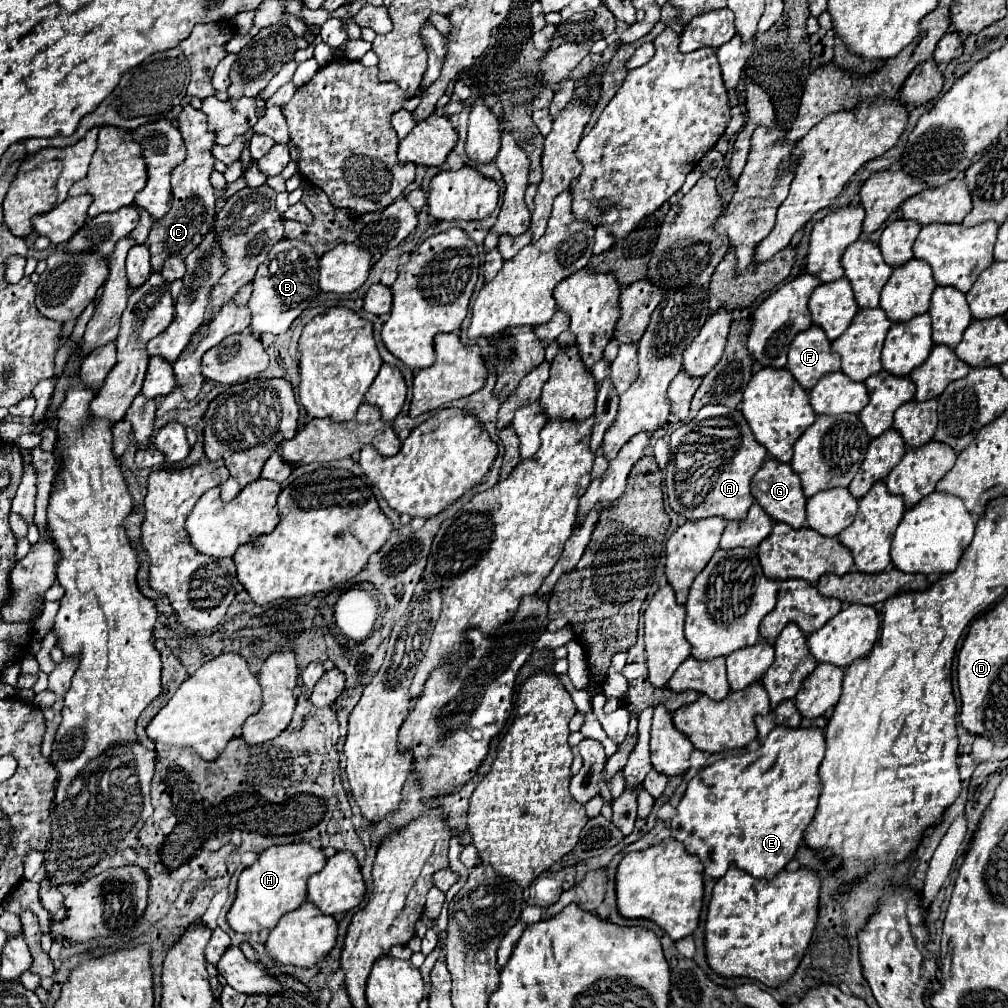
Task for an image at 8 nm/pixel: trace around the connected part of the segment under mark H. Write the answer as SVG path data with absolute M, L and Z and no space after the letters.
M307 842L271 846L259 854L255 864L239 874L235 900L227 912L227 922L237 934L255 934L273 930L283 914L297 910L307 900L307 878L325 866L325 856L319 848Z

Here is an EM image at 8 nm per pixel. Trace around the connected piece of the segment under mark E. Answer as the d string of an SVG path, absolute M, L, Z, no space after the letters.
M777 726L777 728L773 728L773 730L767 734L765 742L763 742L757 750L747 752L747 754L741 754L741 756L725 756L725 758L721 758L721 760L717 760L717 762L705 766L701 772L697 772L697 774L693 776L693 780L689 782L689 786L687 786L687 790L685 790L685 796L681 798L681 802L679 802L679 806L677 806L677 816L671 820L671 834L673 834L673 838L677 838L679 842L683 842L689 852L693 852L693 854L699 856L699 860L701 860L703 866L705 866L705 874L711 876L711 878L721 878L721 876L727 872L727 868L729 868L731 862L735 862L737 868L749 872L753 878L773 878L773 876L775 876L779 870L783 870L785 864L795 856L799 844L803 842L805 828L809 826L809 822L811 822L811 818L813 818L813 812L815 812L815 808L817 808L817 798L819 798L819 794L821 794L819 772L817 772L817 770L819 770L819 764L821 764L821 760L823 760L823 752L825 752L825 732L823 732L821 728L817 728L817 726L811 726L811 728L787 728L787 726Z

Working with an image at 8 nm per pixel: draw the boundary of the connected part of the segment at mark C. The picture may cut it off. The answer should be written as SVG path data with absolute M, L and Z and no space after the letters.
M187 104L183 112L177 116L177 122L179 122L179 132L185 140L187 158L181 164L177 164L171 172L173 206L163 218L153 220L153 226L147 238L153 272L157 272L157 268L165 262L165 258L187 256L191 250L197 248L197 244L205 238L205 234L213 226L215 204L217 204L215 190L209 182L209 174L213 172L213 164L215 164L215 156L211 154L211 148L215 146L215 134L209 132L207 128L207 116L201 110Z

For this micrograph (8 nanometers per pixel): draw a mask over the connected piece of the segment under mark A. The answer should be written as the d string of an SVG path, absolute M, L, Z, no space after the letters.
M703 406L699 414L671 434L671 464L665 474L669 506L687 520L721 516L725 520L741 520L755 502L751 494L751 478L767 458L747 420L739 410L725 406Z

